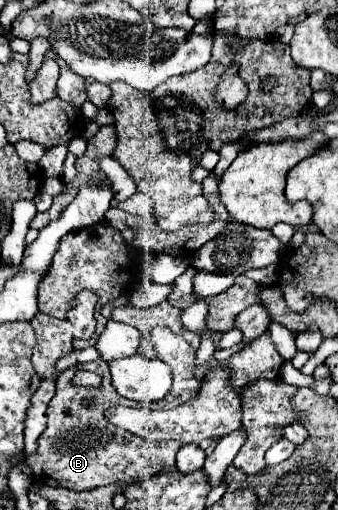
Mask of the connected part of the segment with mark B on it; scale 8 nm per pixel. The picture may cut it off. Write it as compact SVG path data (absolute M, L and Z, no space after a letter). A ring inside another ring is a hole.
M89 362L71 366L69 370L59 374L57 390L47 410L47 428L37 440L35 458L33 454L27 458L27 464L33 470L33 478L37 482L69 488L75 492L85 492L99 486L109 486L113 482L129 482L129 480L141 482L165 470L167 466L175 464L175 454L181 448L177 446L177 442L167 442L167 444L145 442L143 438L113 426L105 418L103 412L109 406L117 406L117 404L131 406L127 398L121 398L117 390L113 390L111 380L103 380L103 378L111 378L111 374L101 376L101 386L85 388L73 384L73 376L77 374L77 370L89 370ZM83 398L97 398L97 400L91 408L85 408L81 406Z

